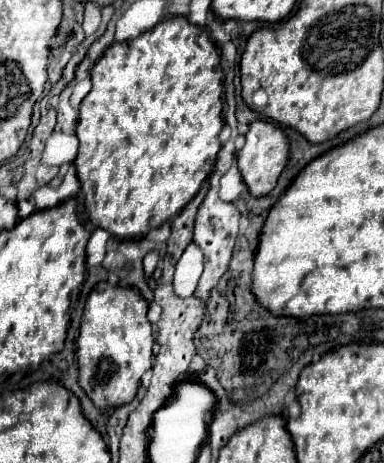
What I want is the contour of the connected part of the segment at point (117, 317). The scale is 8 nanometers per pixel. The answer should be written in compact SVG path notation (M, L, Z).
M97 283L87 297L87 305L81 317L81 329L77 339L77 363L79 363L79 385L99 409L121 407L137 395L141 375L153 365L153 337L151 323L147 321L147 301L139 291L131 287L113 287L109 283Z

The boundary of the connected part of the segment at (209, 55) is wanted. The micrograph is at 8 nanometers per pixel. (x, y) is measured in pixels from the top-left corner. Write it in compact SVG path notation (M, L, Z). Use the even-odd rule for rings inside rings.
M173 17L173 19L161 21L159 25L155 25L153 29L149 29L147 33L139 35L133 41L113 43L105 51L105 55L95 63L91 73L93 73L91 75L93 87L87 93L87 97L81 101L79 125L77 125L79 155L73 161L73 165L77 169L77 179L81 183L81 193L83 193L83 199L85 199L85 211L89 215L89 221L95 227L101 227L101 229L109 231L115 239L121 239L121 241L143 239L151 229L159 229L165 221L169 221L171 217L179 215L179 211L183 211L183 207L195 197L201 183L207 179L207 171L217 159L217 153L221 149L219 133L223 129L223 115L221 115L221 111L223 111L223 103L221 103L223 69L221 69L221 57L219 57L217 45L211 41L207 29L189 23L185 17Z

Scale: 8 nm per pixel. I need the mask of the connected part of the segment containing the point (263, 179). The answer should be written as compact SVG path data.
M253 121L249 125L249 133L245 135L245 145L243 149L237 151L237 167L253 197L267 195L277 185L277 179L287 165L287 155L289 155L289 141L277 125L269 121Z

